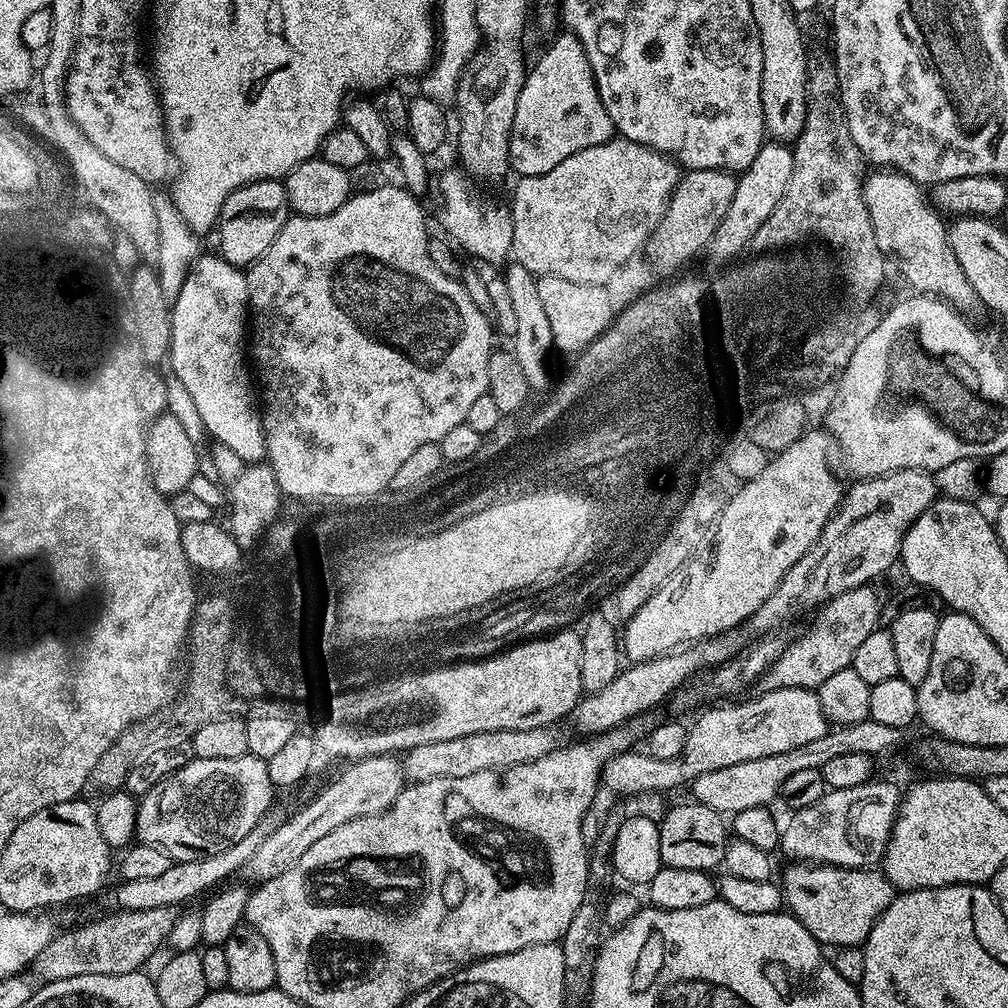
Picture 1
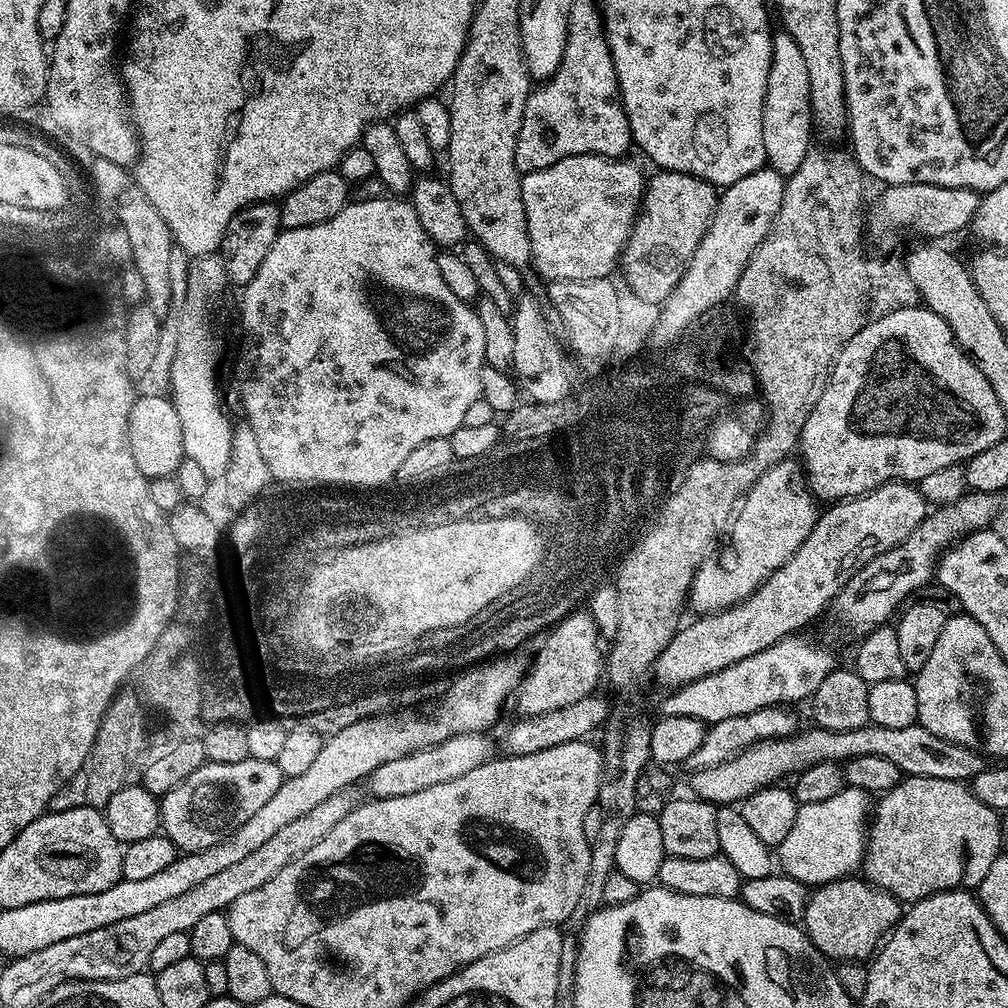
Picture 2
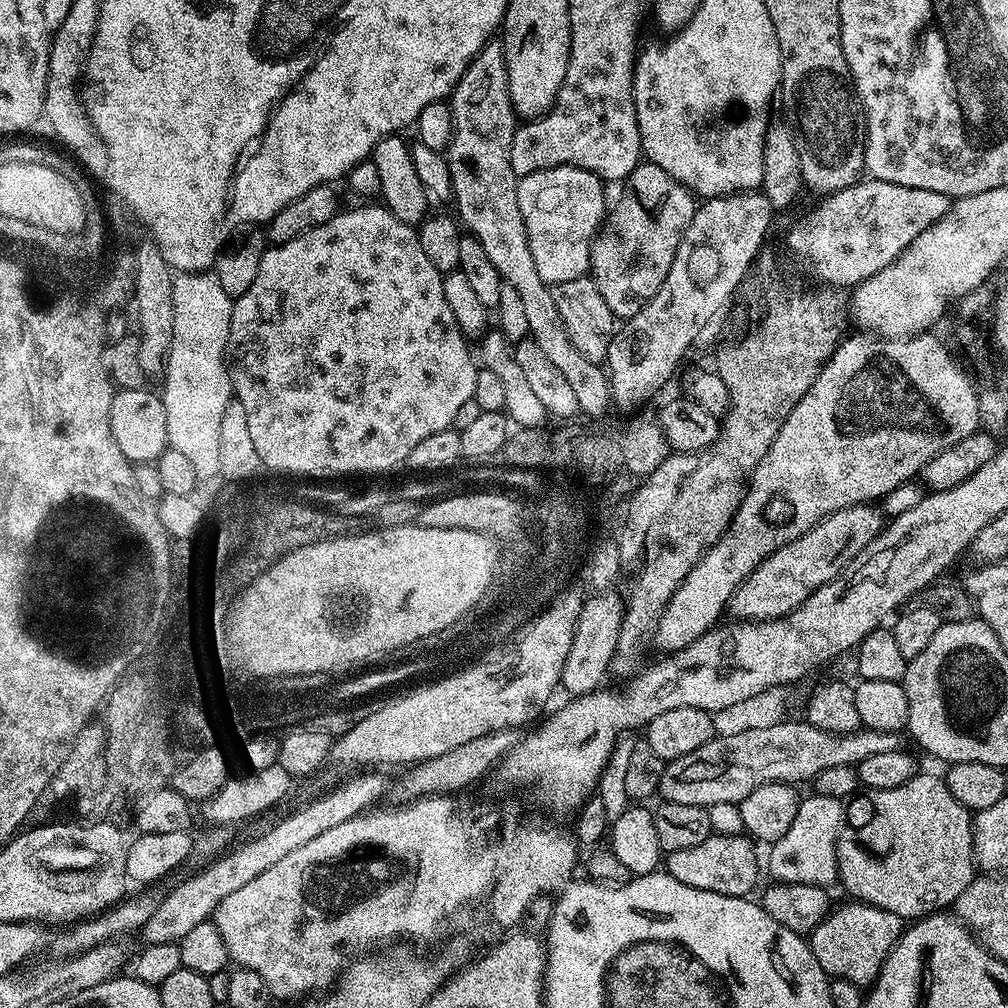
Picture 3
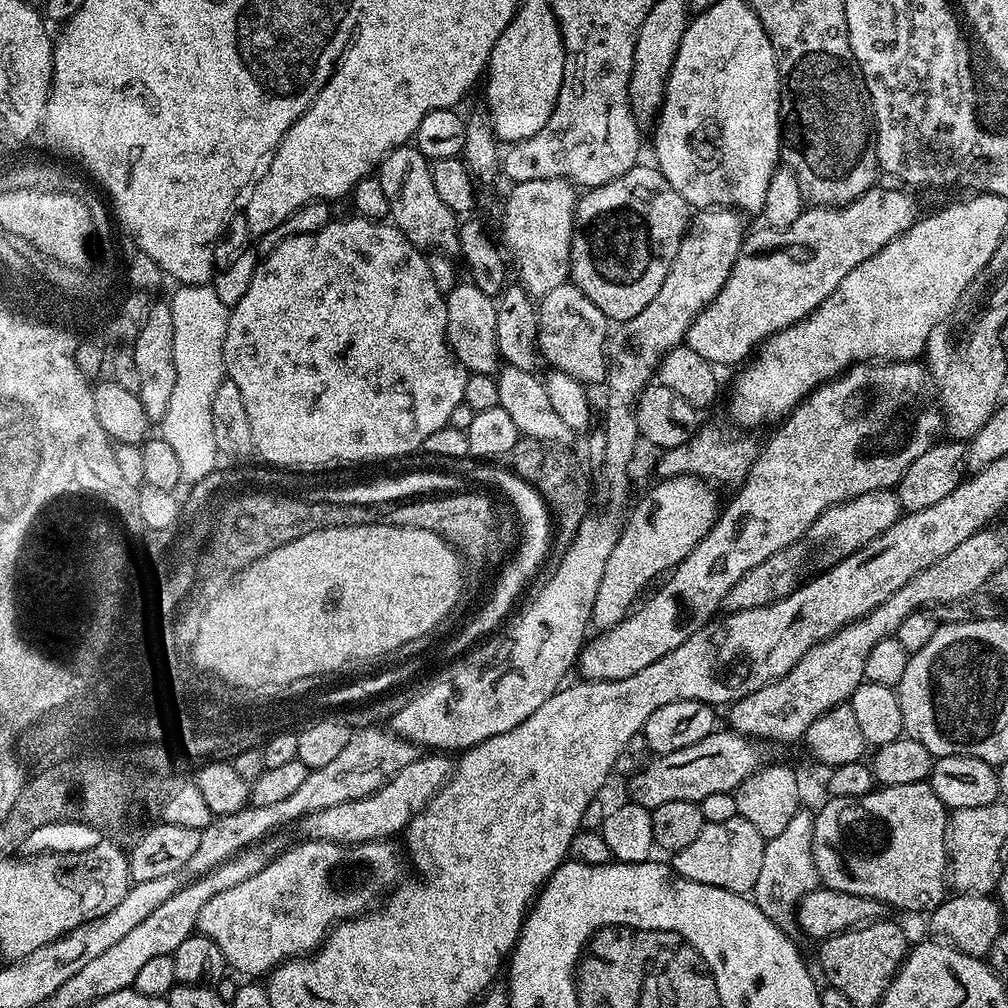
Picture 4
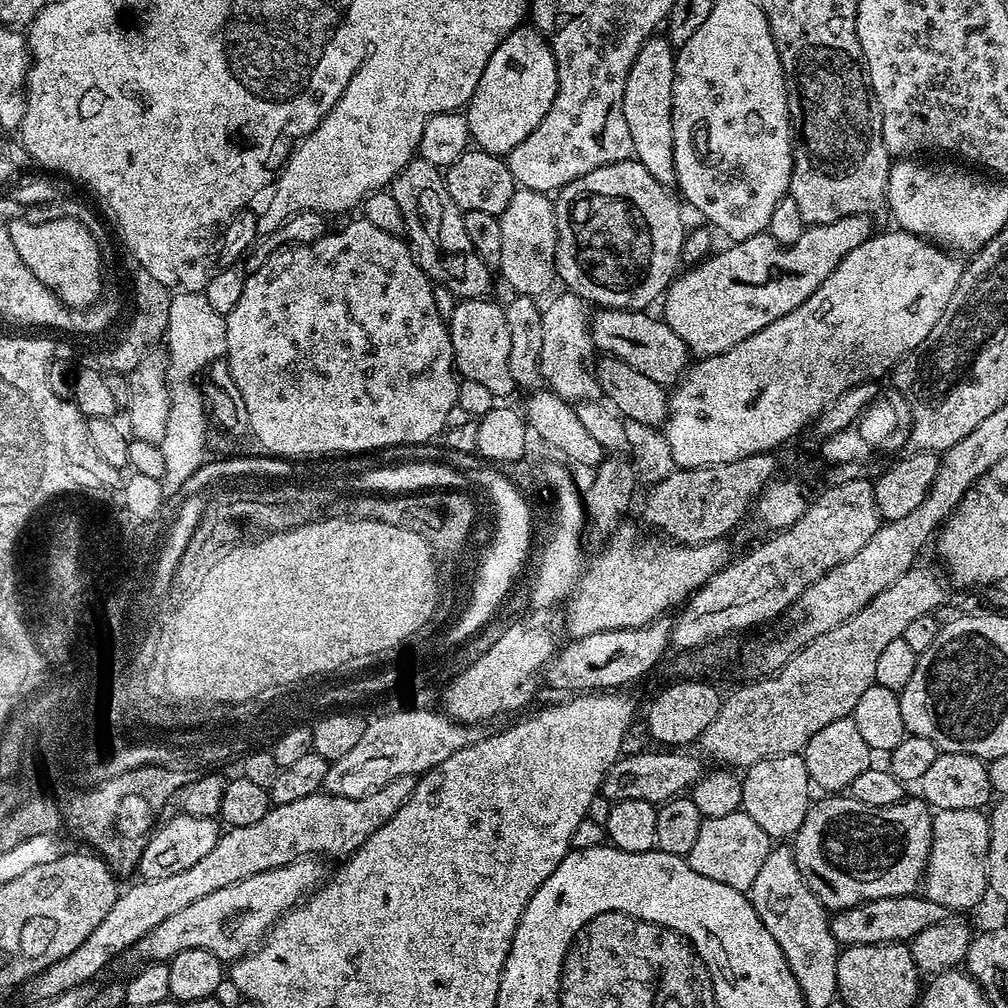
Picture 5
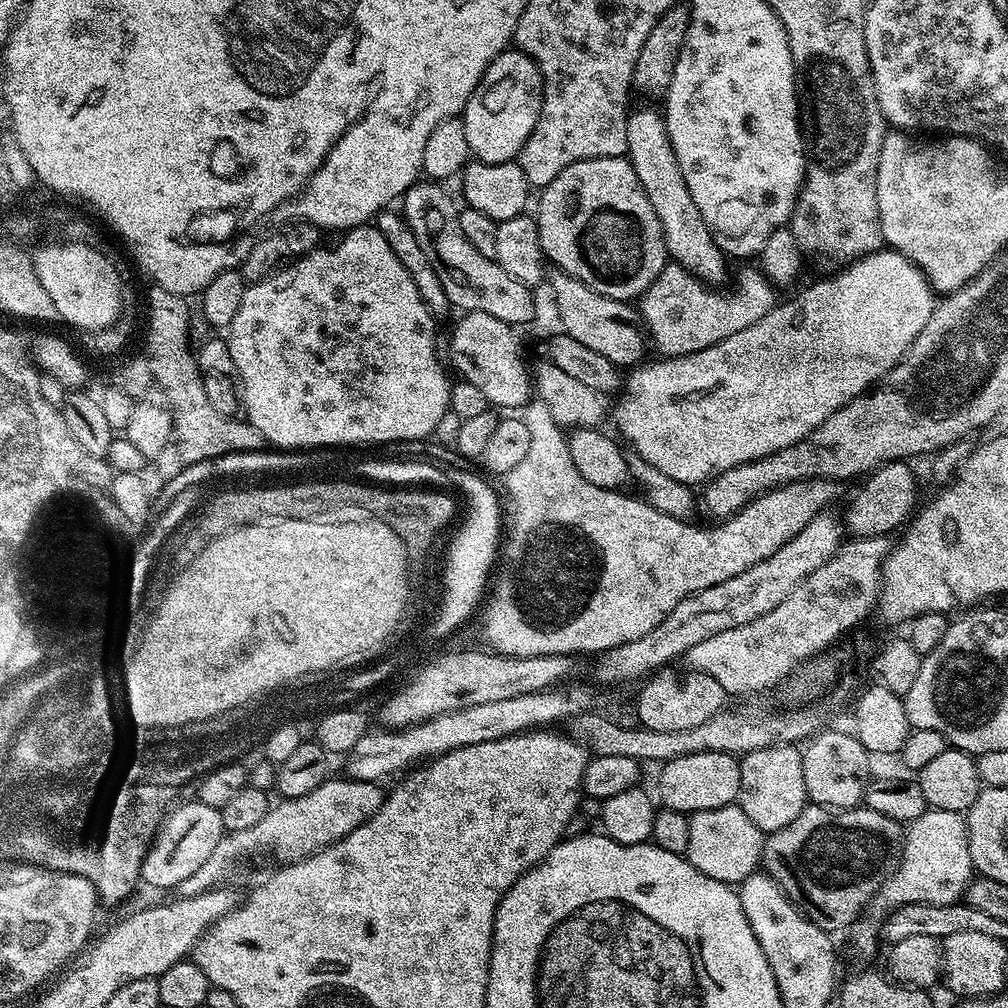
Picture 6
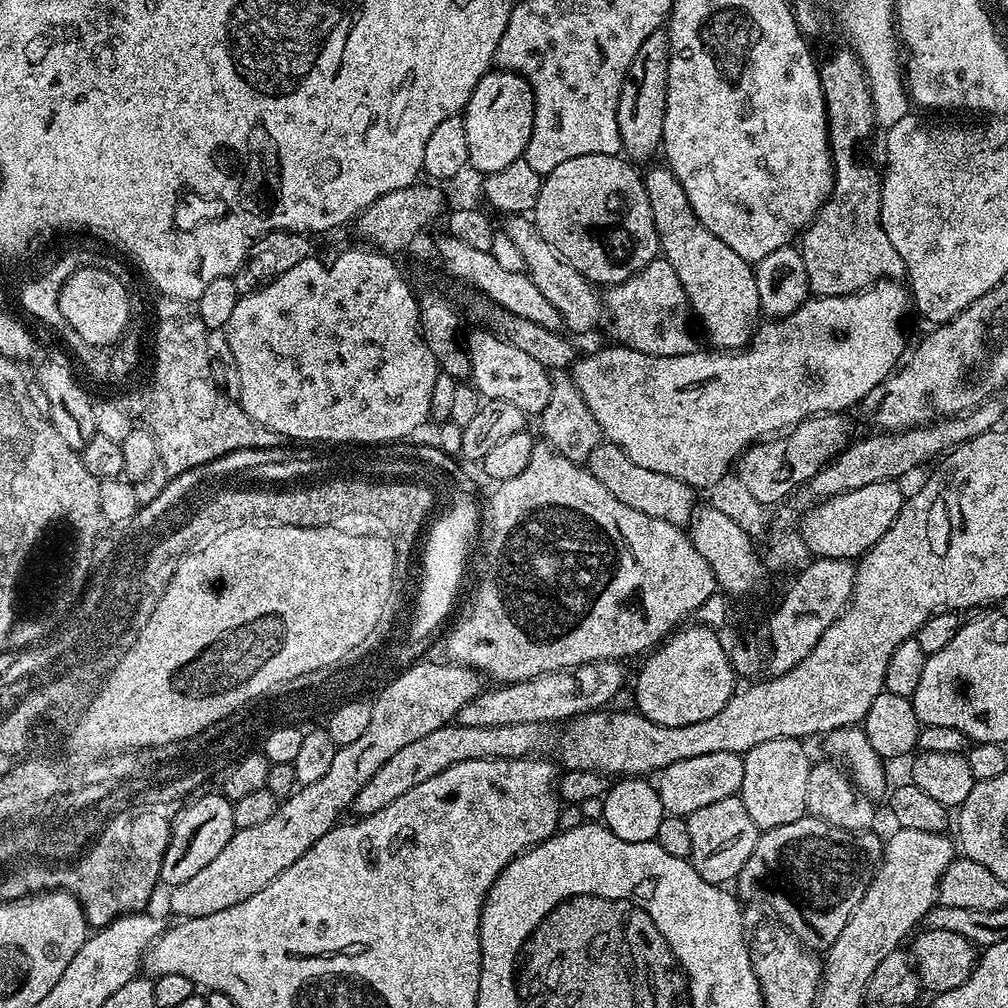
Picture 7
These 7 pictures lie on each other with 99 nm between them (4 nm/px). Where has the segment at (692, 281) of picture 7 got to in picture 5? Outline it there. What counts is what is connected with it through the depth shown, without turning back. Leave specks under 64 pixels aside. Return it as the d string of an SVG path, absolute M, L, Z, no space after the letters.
M654 34L638 50L630 74L626 74L626 90L622 90L622 114L626 114L626 127L630 130L632 154L642 166L646 166L650 178L665 186L675 185L676 167L674 166L674 126L672 125L672 83L676 69L676 52L667 35Z

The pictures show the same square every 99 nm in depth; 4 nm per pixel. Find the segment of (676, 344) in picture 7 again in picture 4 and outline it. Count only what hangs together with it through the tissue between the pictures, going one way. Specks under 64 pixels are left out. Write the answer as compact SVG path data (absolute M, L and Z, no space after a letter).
M900 186L880 187L872 187L866 194L854 198L854 202L841 204L839 208L805 207L804 213L785 228L760 226L757 232L749 231L744 237L744 245L740 247L730 278L726 278L722 290L718 290L715 298L700 311L690 326L686 337L690 350L697 351L713 366L743 365L768 337L797 324L819 304L826 302L826 298L834 294L838 282L842 282L842 278L846 278L854 266L882 250L882 246L886 246L918 220L916 200L911 196L911 191Z

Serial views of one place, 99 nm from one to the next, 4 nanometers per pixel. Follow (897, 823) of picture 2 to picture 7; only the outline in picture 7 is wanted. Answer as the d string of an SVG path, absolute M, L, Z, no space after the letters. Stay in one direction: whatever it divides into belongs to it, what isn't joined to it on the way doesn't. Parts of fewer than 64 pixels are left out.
M807 814L798 822L765 828L754 846L754 854L746 858L746 866L742 866L740 875L734 881L734 888L737 888L735 891L741 901L759 902L765 909L772 908L771 915L804 947L826 950L834 942L834 938L842 934L842 926L846 926L850 914L854 914L854 906L862 902L862 894L866 894L870 886L877 863L884 857L885 841L879 840L874 833L872 830L847 832Z

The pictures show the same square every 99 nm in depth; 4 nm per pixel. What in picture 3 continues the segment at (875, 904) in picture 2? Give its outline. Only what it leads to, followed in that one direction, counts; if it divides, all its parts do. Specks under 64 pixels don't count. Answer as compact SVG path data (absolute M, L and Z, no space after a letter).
M848 902L841 908L833 907L824 921L811 932L807 942L812 947L818 966L829 978L849 980L859 988L875 984L884 968L886 958L904 934L905 921L885 908L863 902Z

